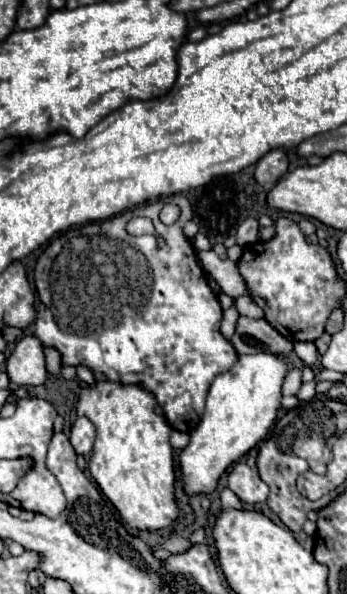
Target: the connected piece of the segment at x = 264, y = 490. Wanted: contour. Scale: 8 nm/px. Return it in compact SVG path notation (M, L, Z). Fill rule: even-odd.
M246 462L234 464L228 474L228 488L246 504L258 504L268 498L268 486Z

